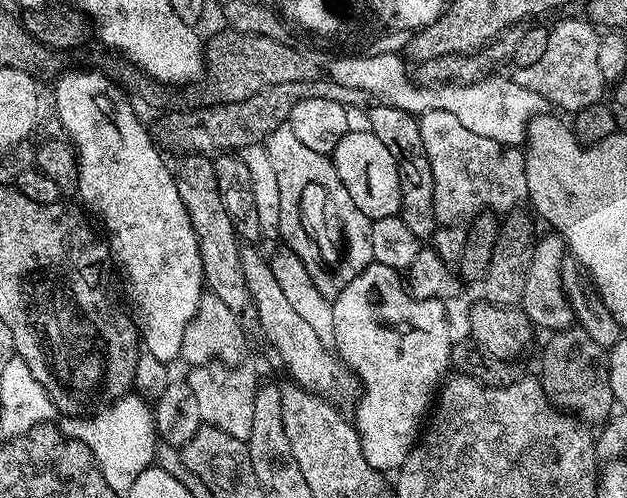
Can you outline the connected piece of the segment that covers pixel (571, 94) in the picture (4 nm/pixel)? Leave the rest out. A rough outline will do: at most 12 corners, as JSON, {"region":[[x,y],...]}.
{"region":[[562,21],[512,78],[566,115],[603,100],[600,33]]}

